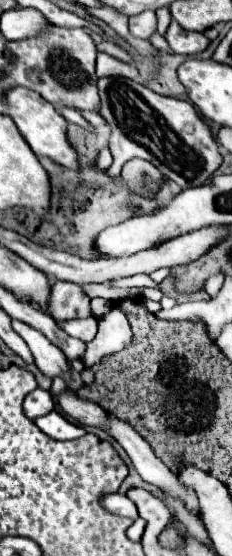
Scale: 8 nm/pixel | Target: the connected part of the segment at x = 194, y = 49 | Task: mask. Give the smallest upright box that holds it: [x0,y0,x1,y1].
[166,20,210,56]

